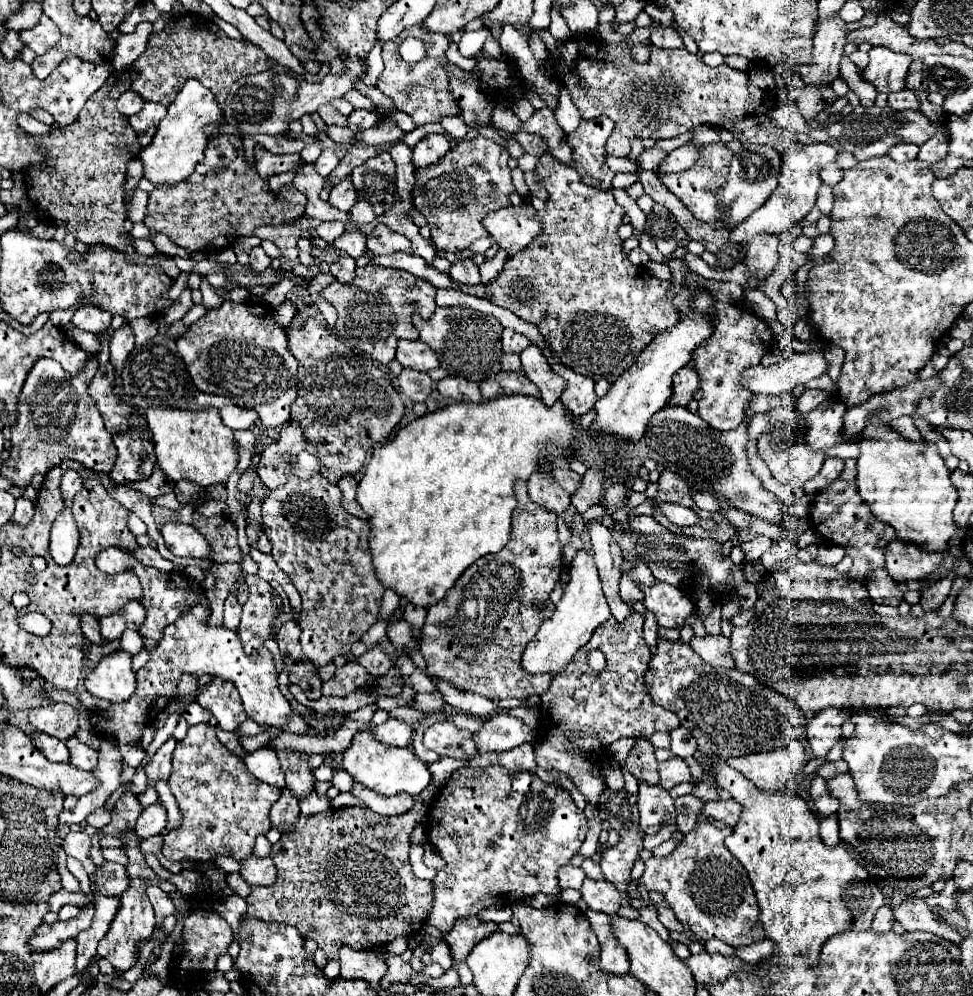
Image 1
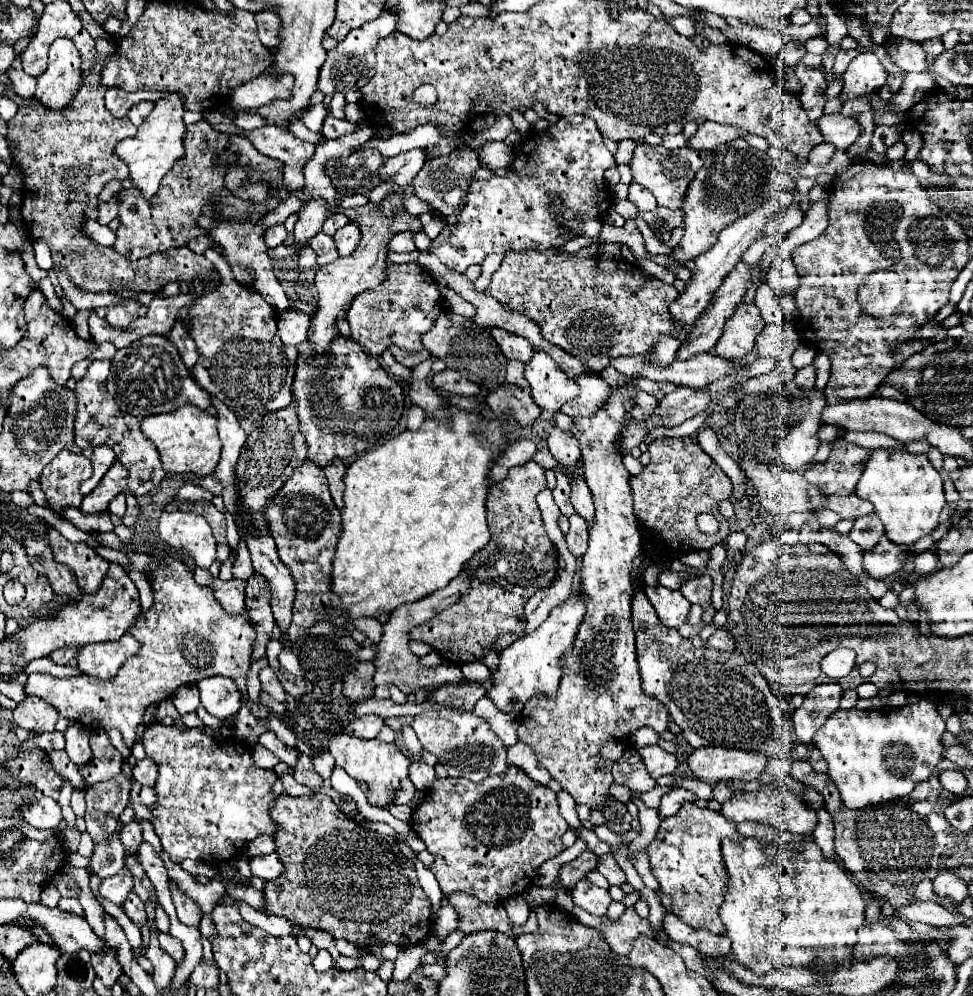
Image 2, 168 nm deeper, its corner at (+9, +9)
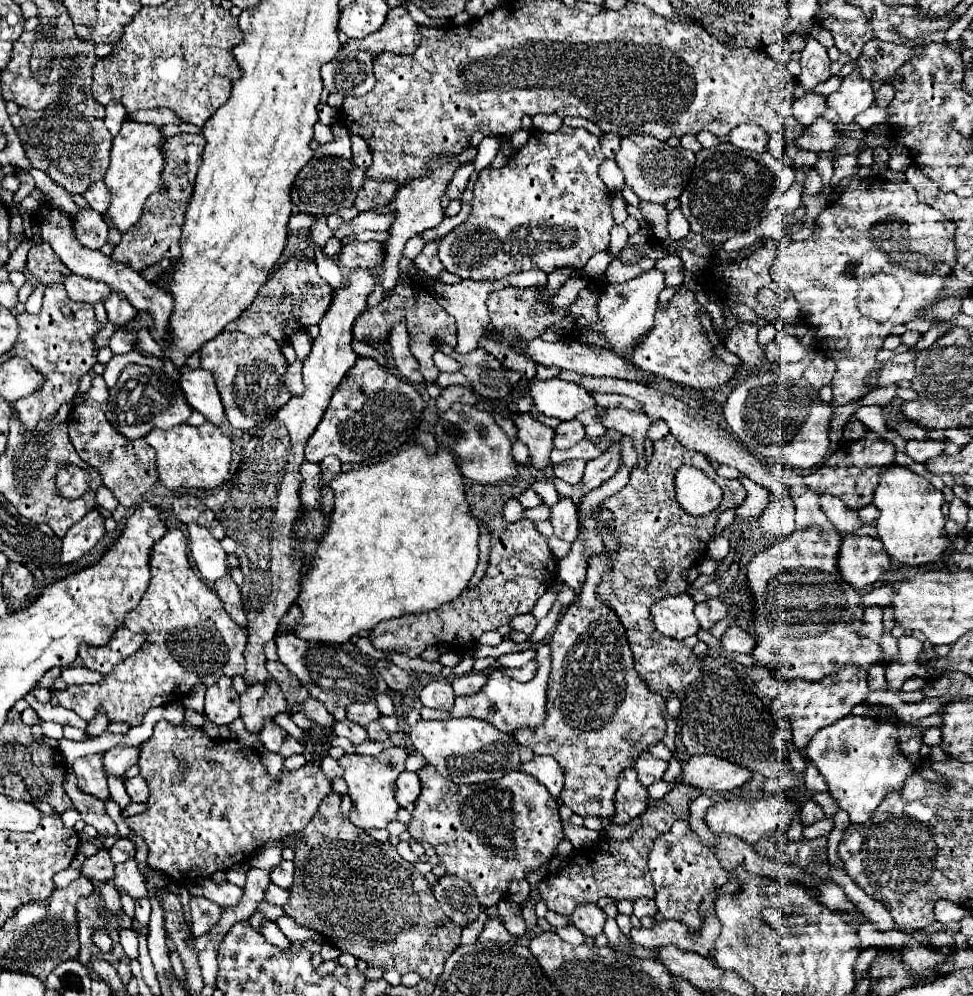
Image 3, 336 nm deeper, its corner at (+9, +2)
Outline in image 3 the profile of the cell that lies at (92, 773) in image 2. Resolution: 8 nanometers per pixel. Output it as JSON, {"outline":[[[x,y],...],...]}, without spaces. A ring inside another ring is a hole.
{"outline":[[[112,747],[104,753],[104,771],[114,777],[124,777],[124,773],[138,761],[140,747]]]}

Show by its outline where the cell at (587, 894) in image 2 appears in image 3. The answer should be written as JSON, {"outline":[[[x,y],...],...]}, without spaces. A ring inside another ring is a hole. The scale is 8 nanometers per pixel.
{"outline":[[[580,903],[572,911],[570,919],[586,937],[596,937],[602,933],[606,913],[596,903]]]}

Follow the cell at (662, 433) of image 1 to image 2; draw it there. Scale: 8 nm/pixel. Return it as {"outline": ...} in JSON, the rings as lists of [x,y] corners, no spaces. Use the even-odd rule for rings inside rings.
{"outline":[[[636,392],[636,406],[632,406],[632,410],[630,410],[630,418],[634,418],[634,420],[648,418],[648,414],[652,414],[656,406],[658,406],[658,400],[652,394]]]}

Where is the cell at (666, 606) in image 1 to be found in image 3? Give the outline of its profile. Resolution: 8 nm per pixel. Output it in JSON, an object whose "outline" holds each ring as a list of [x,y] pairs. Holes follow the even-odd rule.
{"outline":[[[690,595],[664,597],[652,605],[656,629],[670,639],[684,639],[696,635],[700,629],[694,617],[694,599]]]}

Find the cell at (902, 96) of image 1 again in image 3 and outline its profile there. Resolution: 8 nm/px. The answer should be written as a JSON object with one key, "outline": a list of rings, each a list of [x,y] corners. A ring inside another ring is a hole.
{"outline":[[[885,83],[877,90],[876,95],[876,103],[880,107],[888,107],[894,99],[894,87],[892,87],[892,84]]]}

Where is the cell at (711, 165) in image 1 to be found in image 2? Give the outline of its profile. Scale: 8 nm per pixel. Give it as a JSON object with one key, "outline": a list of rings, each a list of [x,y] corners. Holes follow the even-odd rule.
{"outline":[[[638,142],[636,150],[632,154],[630,168],[632,168],[632,174],[634,174],[634,182],[648,188],[656,196],[660,206],[678,210],[678,208],[682,208],[682,198],[688,190],[688,184],[692,182],[694,174],[704,164],[706,156],[708,156],[708,152],[704,152],[704,150],[692,150],[692,148],[666,150],[664,146],[650,146],[646,142]]]}

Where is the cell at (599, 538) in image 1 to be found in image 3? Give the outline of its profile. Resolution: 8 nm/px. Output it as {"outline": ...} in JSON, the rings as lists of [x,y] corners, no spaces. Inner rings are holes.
{"outline":[[[576,459],[576,461],[566,461],[566,463],[554,467],[554,475],[556,475],[558,479],[564,479],[564,481],[570,483],[570,485],[580,485],[580,483],[582,483],[584,465],[586,465],[586,461],[580,461],[580,459]]]}

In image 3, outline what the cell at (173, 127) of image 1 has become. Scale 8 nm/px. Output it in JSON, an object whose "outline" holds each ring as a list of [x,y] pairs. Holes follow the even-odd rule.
{"outline":[[[124,121],[120,133],[112,141],[114,147],[110,153],[110,167],[104,177],[104,183],[112,191],[112,203],[110,203],[110,209],[106,211],[106,217],[120,231],[128,231],[132,225],[140,221],[144,201],[152,193],[164,191],[162,179],[160,179],[164,163],[166,163],[166,157],[162,153],[164,141],[166,137],[160,133],[160,127],[150,123],[134,123],[134,121]]]}

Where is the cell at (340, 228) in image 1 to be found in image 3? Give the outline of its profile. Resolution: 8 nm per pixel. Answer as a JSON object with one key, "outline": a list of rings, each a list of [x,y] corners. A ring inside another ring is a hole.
{"outline":[[[366,211],[366,213],[358,213],[352,221],[344,223],[340,229],[336,229],[334,237],[344,241],[360,231],[384,231],[384,229],[388,229],[390,223],[392,223],[392,217],[384,217],[384,215]]]}

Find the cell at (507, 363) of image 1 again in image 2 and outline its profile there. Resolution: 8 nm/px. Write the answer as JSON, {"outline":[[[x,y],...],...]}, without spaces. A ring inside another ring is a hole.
{"outline":[[[510,360],[508,362],[508,378],[506,378],[506,382],[516,384],[520,388],[526,388],[528,386],[528,382],[524,378],[524,364],[522,362],[516,362],[516,360]]]}

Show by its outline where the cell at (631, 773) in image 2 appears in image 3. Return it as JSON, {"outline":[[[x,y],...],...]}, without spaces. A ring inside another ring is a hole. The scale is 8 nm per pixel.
{"outline":[[[632,767],[624,769],[618,777],[616,789],[616,817],[614,823],[628,823],[630,819],[642,815],[648,805],[646,787],[638,781],[638,775]]]}

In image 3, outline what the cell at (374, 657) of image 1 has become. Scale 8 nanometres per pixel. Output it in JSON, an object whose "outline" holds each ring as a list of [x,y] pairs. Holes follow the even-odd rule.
{"outline":[[[368,701],[368,703],[354,703],[346,709],[346,717],[354,723],[360,723],[362,727],[366,727],[368,723],[372,723],[374,719],[380,717],[378,705],[376,701]]]}

